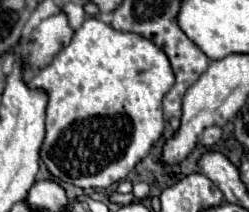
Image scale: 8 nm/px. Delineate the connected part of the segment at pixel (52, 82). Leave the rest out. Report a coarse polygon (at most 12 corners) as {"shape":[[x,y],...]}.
{"shape":[[87,18],[27,82],[41,160],[109,188],[163,136],[151,40]]}

